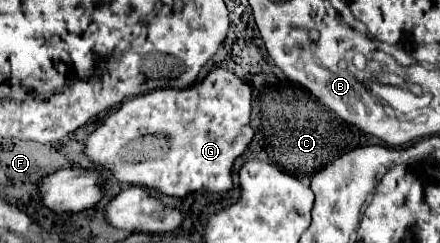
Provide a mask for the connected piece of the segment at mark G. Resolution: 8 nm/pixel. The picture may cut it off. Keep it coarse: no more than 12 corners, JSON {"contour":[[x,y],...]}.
{"contour":[[212,70],[152,90],[82,154],[162,196],[226,192],[250,86]]}

